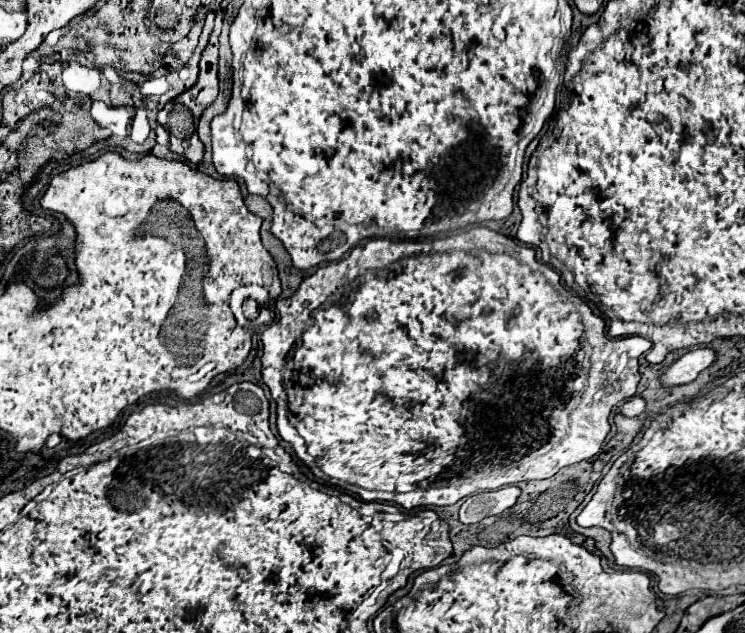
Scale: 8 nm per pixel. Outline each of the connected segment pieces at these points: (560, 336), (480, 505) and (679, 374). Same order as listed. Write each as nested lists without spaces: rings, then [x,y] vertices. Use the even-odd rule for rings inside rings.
[[[473,227],[429,243],[371,239],[355,247],[347,257],[321,265],[291,297],[275,301],[273,307],[279,313],[279,321],[275,319],[267,325],[261,335],[261,375],[277,403],[277,431],[281,439],[293,447],[297,457],[313,473],[321,469],[330,479],[327,484],[343,490],[349,484],[363,489],[397,491],[383,493],[381,497],[407,511],[429,505],[453,505],[475,491],[483,491],[483,483],[421,491],[417,489],[421,481],[433,479],[439,485],[457,485],[475,477],[481,479],[495,467],[507,467],[527,457],[527,449],[547,451],[547,465],[539,467],[541,477],[551,477],[567,465],[597,457],[609,433],[611,409],[635,395],[641,379],[639,355],[651,343],[645,337],[607,339],[605,321],[593,315],[585,303],[579,305],[581,315],[577,315],[579,299],[569,293],[561,295],[559,291],[565,291],[559,275],[547,265],[537,263],[533,247],[517,245],[509,237],[485,227]],[[293,345],[293,359],[287,363],[283,389],[281,371]],[[421,425],[445,425],[445,437],[439,431],[431,435]]]
[[[515,485],[501,487],[497,491],[475,493],[467,499],[463,499],[461,509],[459,509],[459,521],[465,525],[471,525],[471,523],[479,523],[481,519],[485,519],[489,515],[499,515],[515,505],[519,493],[521,493],[521,489]]]
[[[697,347],[689,353],[685,353],[681,359],[677,359],[673,365],[669,365],[659,381],[661,387],[679,387],[679,385],[687,385],[691,381],[697,379],[697,375],[707,369],[711,363],[715,361],[715,353],[707,347]]]

